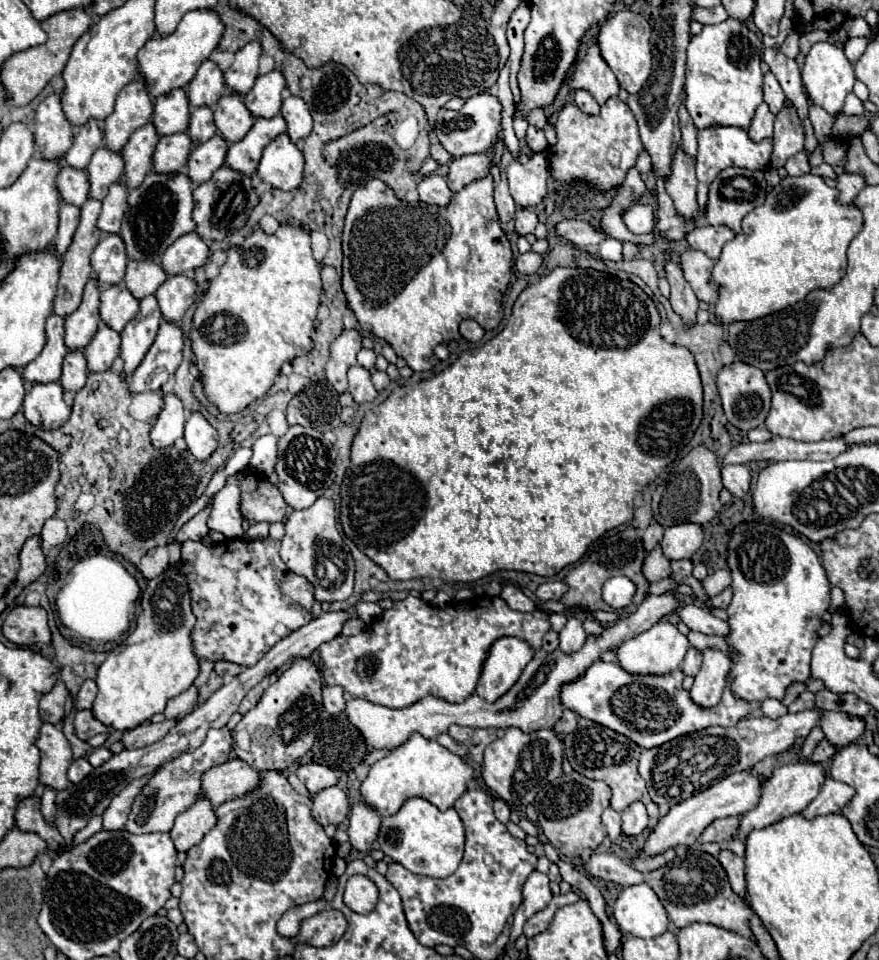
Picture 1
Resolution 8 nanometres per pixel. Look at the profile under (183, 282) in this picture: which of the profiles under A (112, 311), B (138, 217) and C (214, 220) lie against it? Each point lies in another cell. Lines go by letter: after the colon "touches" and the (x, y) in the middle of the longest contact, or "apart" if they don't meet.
A: apart
B: apart
C: apart

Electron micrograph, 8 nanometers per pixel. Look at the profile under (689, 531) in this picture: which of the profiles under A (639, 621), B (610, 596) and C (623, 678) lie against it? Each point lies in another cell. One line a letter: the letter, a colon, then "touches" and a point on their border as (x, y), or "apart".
A: apart
B: apart
C: apart

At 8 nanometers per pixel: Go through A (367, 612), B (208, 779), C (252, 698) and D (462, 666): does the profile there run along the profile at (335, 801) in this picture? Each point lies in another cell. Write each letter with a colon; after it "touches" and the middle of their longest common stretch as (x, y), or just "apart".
A: apart
B: apart
C: apart
D: apart

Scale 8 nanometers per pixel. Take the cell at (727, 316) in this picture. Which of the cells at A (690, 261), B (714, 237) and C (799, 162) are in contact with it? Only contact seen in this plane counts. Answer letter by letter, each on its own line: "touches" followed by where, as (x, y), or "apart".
A: touches (713, 285)
B: touches (722, 247)
C: touches (799, 175)

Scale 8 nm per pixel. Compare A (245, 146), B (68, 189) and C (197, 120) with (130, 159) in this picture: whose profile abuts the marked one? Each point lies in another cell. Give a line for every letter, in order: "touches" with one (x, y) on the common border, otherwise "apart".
A: apart
B: apart
C: apart

